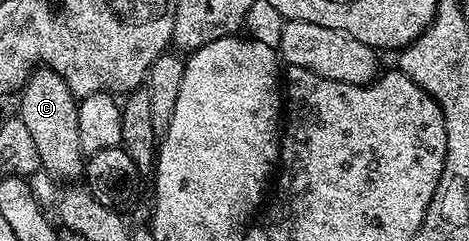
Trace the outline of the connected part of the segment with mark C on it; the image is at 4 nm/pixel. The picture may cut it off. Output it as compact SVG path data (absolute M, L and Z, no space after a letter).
M40 66L28 76L27 83L23 85L17 99L19 99L17 119L25 122L29 134L33 138L33 146L37 146L42 171L44 173L47 171L53 179L63 180L62 182L78 181L85 172L85 157L81 150L81 137L77 130L77 110L79 106L77 97L69 90L65 78L61 78L61 74L57 74L52 68Z

